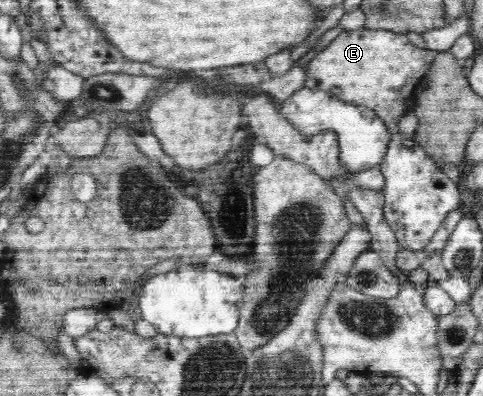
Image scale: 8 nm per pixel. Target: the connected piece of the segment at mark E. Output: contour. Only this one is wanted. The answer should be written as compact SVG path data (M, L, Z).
M365 26L361 29L343 30L308 63L304 87L325 91L333 97L340 98L341 101L372 109L377 117L384 121L391 133L397 134L399 119L415 108L417 93L425 87L425 75L428 75L430 65L437 54L435 50L413 44L404 33L383 29L371 30L366 29Z

